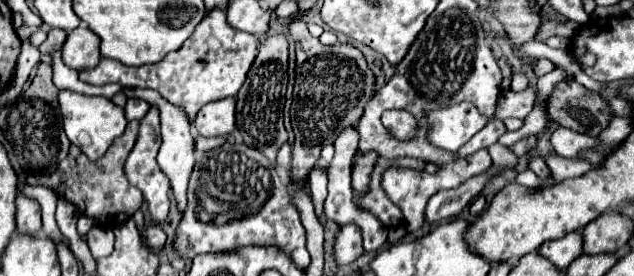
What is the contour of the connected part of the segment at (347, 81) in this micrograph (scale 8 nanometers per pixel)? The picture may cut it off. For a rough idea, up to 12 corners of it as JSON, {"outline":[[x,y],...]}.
{"outline":[[302,19],[290,123],[302,183],[374,95],[354,45],[326,47]]}

